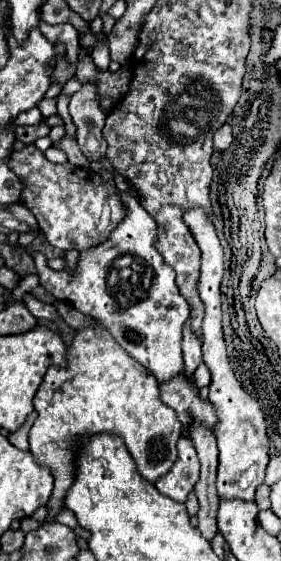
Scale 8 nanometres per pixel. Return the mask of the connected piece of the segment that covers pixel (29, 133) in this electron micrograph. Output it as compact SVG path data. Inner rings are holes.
M41 121L39 125L33 127L17 127L17 139L23 143L35 143L39 137L47 137L49 135L49 127Z

